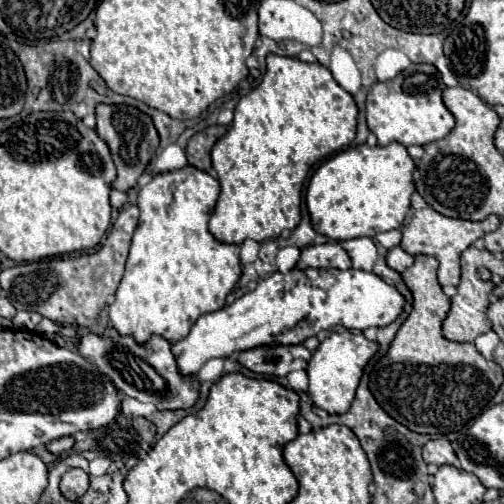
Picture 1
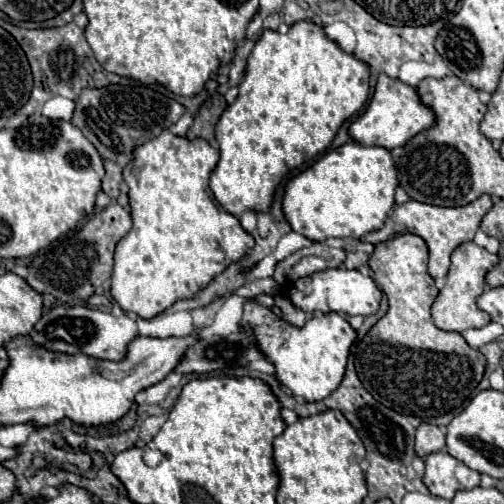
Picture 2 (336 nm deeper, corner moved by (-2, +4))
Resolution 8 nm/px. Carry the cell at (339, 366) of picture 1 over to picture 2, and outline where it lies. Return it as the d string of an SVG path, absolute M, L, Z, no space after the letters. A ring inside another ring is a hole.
M246 299L242 329L252 329L258 349L268 363L274 365L274 377L292 391L292 395L304 401L322 401L342 381L346 371L348 349L356 339L356 331L338 313L324 313L322 317L310 317L304 327L294 327L282 317L274 315L272 309L262 307L256 299Z

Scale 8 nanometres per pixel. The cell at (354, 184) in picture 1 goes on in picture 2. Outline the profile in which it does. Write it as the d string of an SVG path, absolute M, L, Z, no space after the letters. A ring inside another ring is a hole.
M354 141L322 155L314 165L294 175L282 197L282 211L292 231L312 239L324 241L328 237L360 239L384 225L394 207L396 171L390 151L384 147L364 147Z

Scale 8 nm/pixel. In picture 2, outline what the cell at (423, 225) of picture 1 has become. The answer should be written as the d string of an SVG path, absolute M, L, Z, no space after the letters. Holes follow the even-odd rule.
M482 195L476 201L472 201L470 205L464 207L436 207L436 205L428 205L428 203L418 203L418 201L406 201L404 205L398 205L392 209L390 217L386 219L384 227L372 233L366 233L360 241L366 243L380 243L380 241L388 241L394 235L400 233L414 233L418 237L422 237L428 243L430 249L430 259L428 259L428 273L436 279L436 277L444 277L448 273L450 267L450 255L452 251L466 241L472 241L474 233L480 227L482 217L488 213L488 209L492 207L492 199L490 195Z

